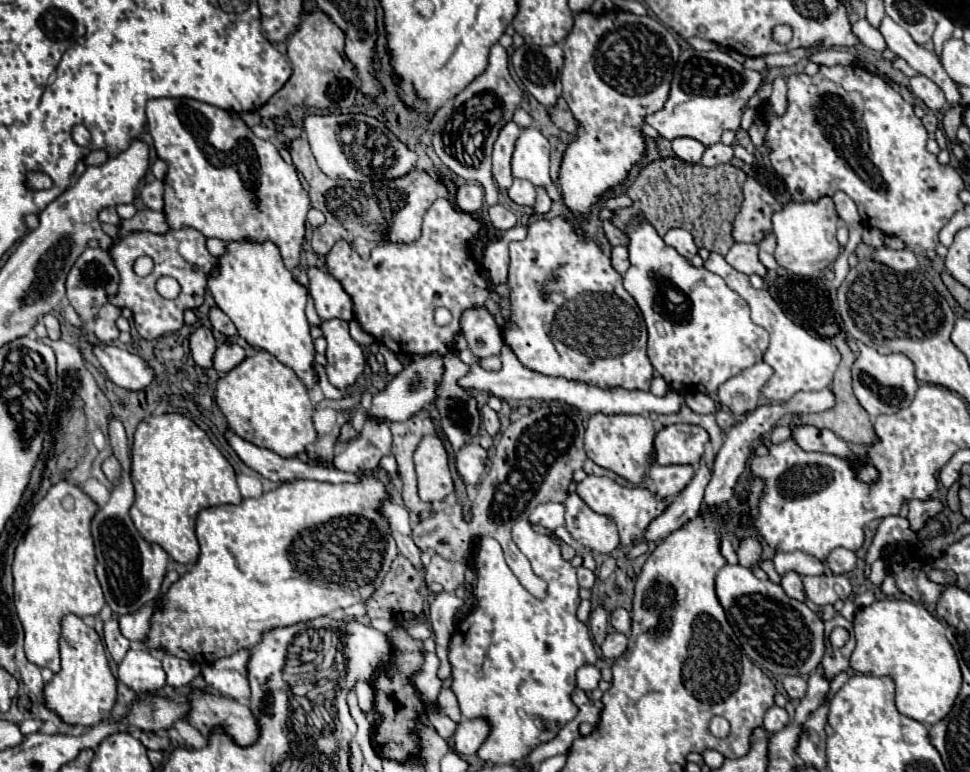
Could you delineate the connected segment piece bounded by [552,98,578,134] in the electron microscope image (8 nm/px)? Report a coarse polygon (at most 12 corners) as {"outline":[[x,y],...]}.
{"outline":[[562,98],[554,108],[554,124],[564,132],[578,130],[572,110]]}

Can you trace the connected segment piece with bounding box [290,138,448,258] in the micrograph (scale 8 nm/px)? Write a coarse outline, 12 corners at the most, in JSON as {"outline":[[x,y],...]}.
{"outline":[[306,138],[294,166],[326,222],[312,248],[346,238],[362,258],[382,238],[420,238],[442,182],[416,170],[362,184],[332,180]]}

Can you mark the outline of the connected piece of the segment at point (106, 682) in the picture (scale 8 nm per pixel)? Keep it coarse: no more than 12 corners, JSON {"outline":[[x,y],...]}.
{"outline":[[62,620],[62,670],[44,686],[66,724],[106,720],[116,678],[96,630]]}

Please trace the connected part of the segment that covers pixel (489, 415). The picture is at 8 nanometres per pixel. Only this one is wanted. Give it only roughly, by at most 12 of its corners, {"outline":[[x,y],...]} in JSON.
{"outline":[[482,406],[482,426],[490,436],[500,434],[500,418],[488,406]]}

